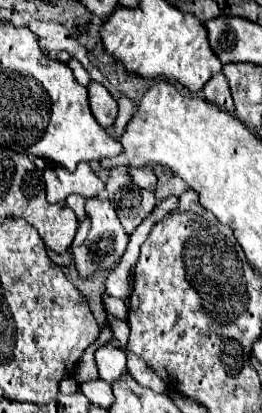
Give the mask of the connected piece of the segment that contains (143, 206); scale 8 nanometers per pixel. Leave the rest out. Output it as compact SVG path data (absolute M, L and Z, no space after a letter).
M127 185L115 193L113 205L117 209L121 225L131 235L137 229L137 225L153 211L155 195L147 189L139 189L137 185Z

